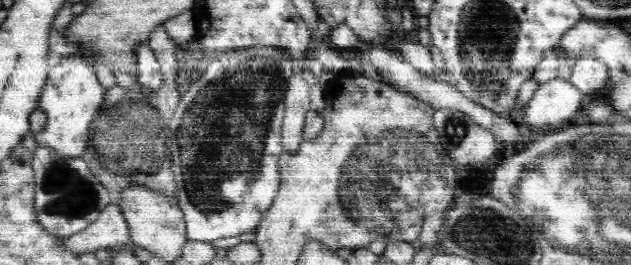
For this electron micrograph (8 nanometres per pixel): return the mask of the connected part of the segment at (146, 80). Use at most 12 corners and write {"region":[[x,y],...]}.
{"region":[[145,40],[136,46],[136,84],[158,91],[163,60]]}

